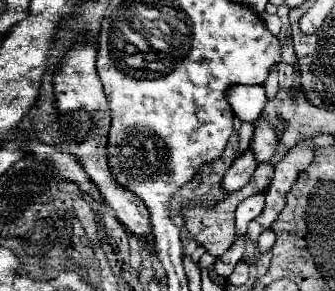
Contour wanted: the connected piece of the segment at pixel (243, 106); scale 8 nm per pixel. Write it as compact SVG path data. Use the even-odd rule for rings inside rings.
M235 85L227 91L227 101L237 119L253 123L265 107L265 89L261 85Z

